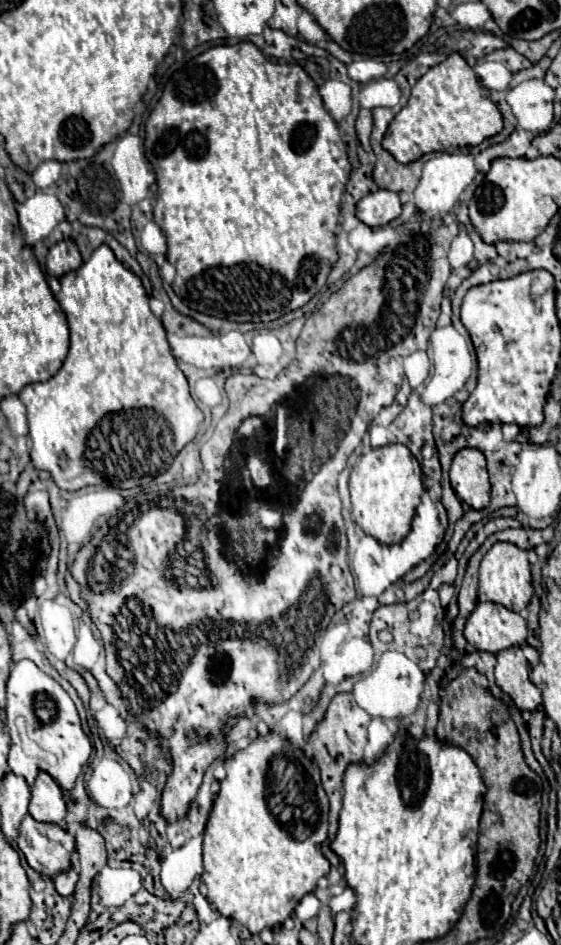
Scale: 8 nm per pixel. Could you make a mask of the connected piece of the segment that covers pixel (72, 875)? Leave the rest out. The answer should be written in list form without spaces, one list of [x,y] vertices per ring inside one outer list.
[[[68,870],[68,872],[58,874],[58,876],[54,878],[54,884],[56,884],[58,894],[62,894],[62,896],[66,896],[66,898],[72,898],[72,896],[74,896],[76,882],[78,882],[78,874],[76,874],[76,870]]]

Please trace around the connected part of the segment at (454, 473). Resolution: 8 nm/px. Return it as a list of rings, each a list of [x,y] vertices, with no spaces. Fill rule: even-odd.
[[[462,448],[456,452],[450,468],[450,482],[456,496],[468,506],[480,510],[490,502],[490,480],[486,472],[486,458],[476,448]]]

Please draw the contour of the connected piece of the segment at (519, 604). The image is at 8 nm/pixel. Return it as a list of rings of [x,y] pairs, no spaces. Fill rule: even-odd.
[[[496,542],[480,562],[478,573],[478,594],[486,601],[502,604],[514,612],[520,612],[528,606],[534,590],[530,580],[530,562],[526,550],[510,542]]]

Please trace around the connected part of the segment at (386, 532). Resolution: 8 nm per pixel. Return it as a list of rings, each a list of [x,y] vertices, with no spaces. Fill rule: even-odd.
[[[386,444],[360,456],[358,468],[350,472],[350,498],[354,522],[382,544],[396,544],[408,534],[420,496],[424,494],[422,470],[404,444]]]

